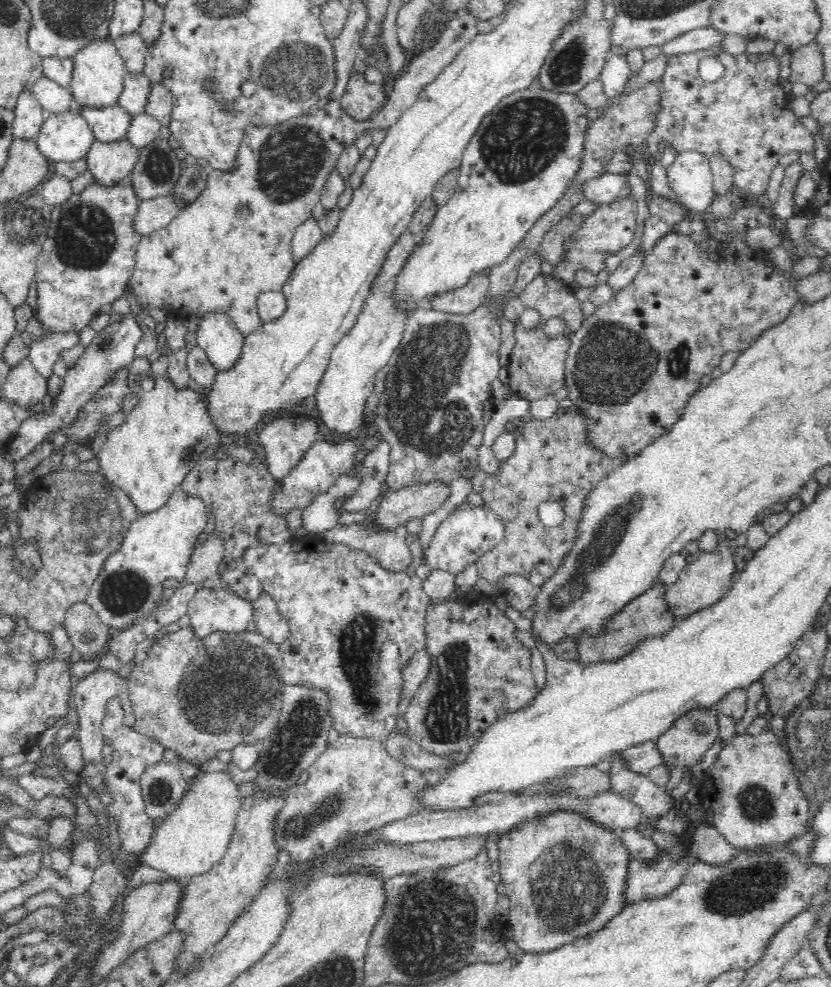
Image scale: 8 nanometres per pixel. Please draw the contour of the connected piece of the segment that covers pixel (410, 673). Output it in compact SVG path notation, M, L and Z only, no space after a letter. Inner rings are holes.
M425 649L414 653L406 666L400 670L402 680L402 692L400 692L400 703L405 707L425 682L430 666L430 659Z

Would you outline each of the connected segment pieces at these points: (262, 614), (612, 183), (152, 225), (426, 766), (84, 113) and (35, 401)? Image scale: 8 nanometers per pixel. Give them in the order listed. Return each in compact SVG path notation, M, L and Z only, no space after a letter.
M266 592L251 601L254 608L256 633L262 634L268 641L278 646L288 635L287 619L279 613L276 602Z
M608 172L582 181L579 191L585 200L598 205L612 202L618 197L634 197L624 175Z
M166 195L141 201L139 210L132 220L132 230L140 238L144 237L168 226L180 211L182 211L182 206Z
M390 733L385 740L386 749L398 760L406 762L410 767L423 772L424 770L433 770L440 775L454 764L451 759L444 759L440 755L429 753L418 745L410 736L398 733Z
M119 104L114 106L82 106L78 115L90 125L94 139L100 142L118 142L127 137L130 114Z
M27 357L8 371L1 386L2 398L17 404L37 407L47 394L46 388L46 378Z

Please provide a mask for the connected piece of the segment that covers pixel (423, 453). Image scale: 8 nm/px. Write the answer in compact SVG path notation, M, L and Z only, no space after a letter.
M531 255L528 257L518 269L516 280L514 284L500 297L488 297L484 299L478 308L475 308L467 315L450 314L447 312L440 312L430 307L418 308L413 313L409 313L405 321L403 322L403 329L401 330L401 339L399 345L394 350L394 355L390 358L388 365L384 367L386 374L385 390L380 397L380 402L376 410L373 412L374 424L378 426L378 434L382 440L389 442L391 451L389 454L389 473L386 475L382 484L381 492L379 494L381 498L390 494L393 491L400 490L401 488L407 487L408 485L414 485L417 483L427 483L433 480L446 481L450 484L452 480L458 478L457 472L461 471L464 467L476 464L476 455L478 447L483 443L483 434L485 426L491 417L491 414L495 410L495 403L493 402L492 396L492 381L498 377L503 376L503 372L500 369L500 318L498 318L498 310L503 310L505 305L516 301L516 298L523 292L524 288L528 284L532 283L532 279L540 272L545 272L546 267L541 262L541 258L537 255Z

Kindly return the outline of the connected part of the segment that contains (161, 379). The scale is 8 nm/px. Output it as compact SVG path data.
M168 374L155 375L153 379L152 390L137 391L136 405L120 426L108 432L106 442L97 453L108 482L124 489L140 514L164 506L200 456L208 454L220 439L208 416L204 393L188 386L179 387Z

